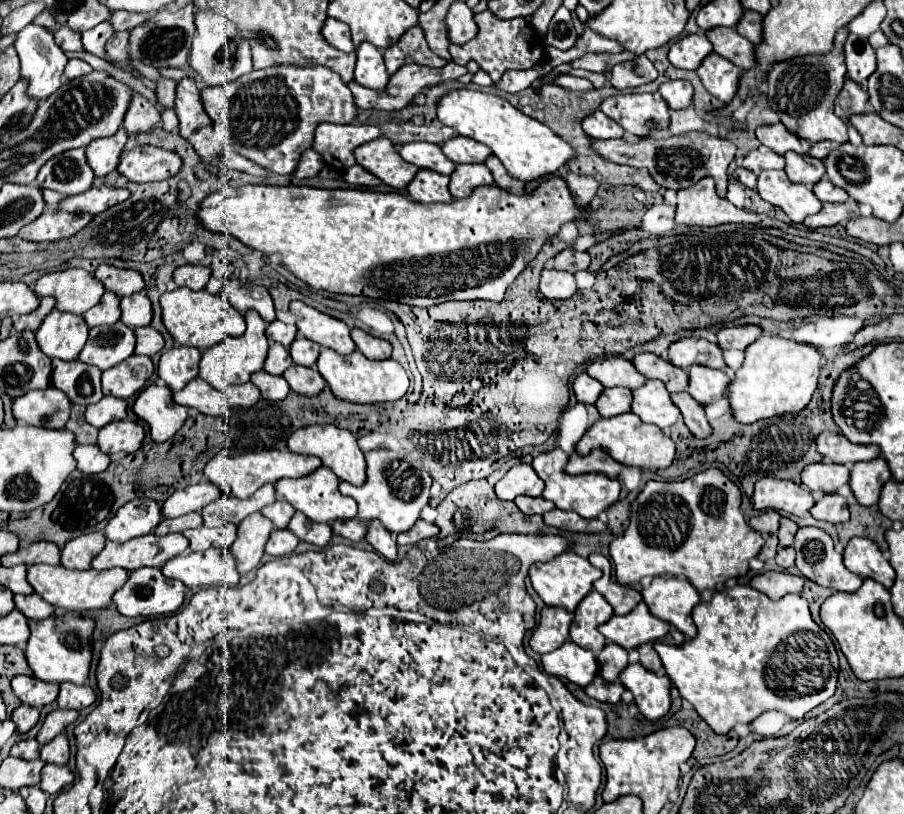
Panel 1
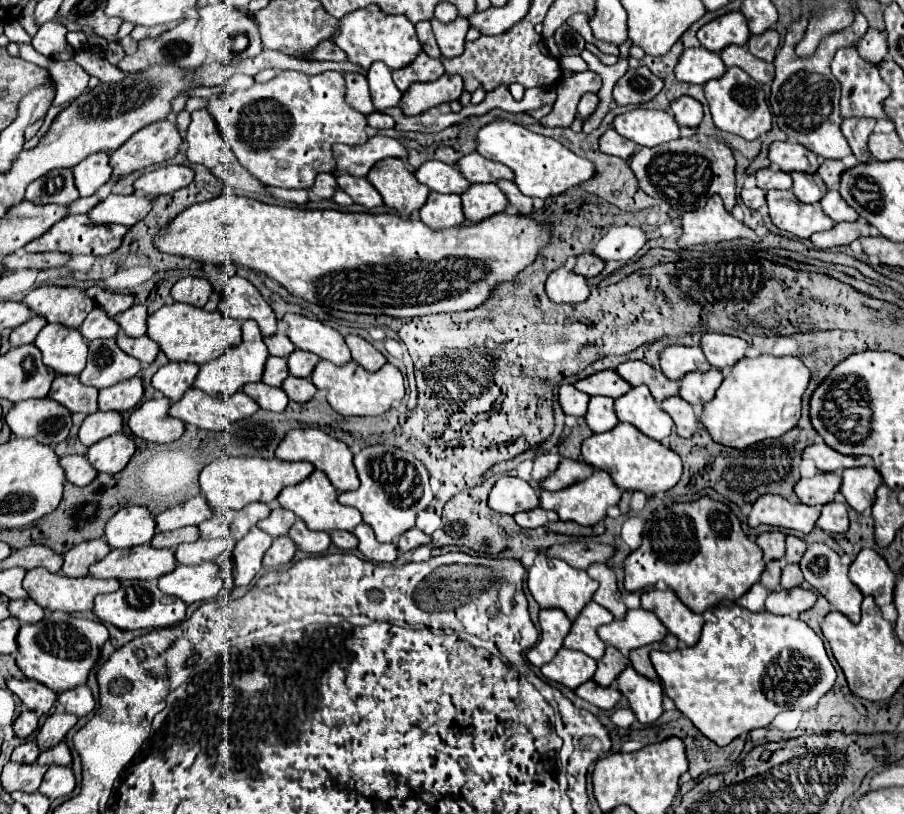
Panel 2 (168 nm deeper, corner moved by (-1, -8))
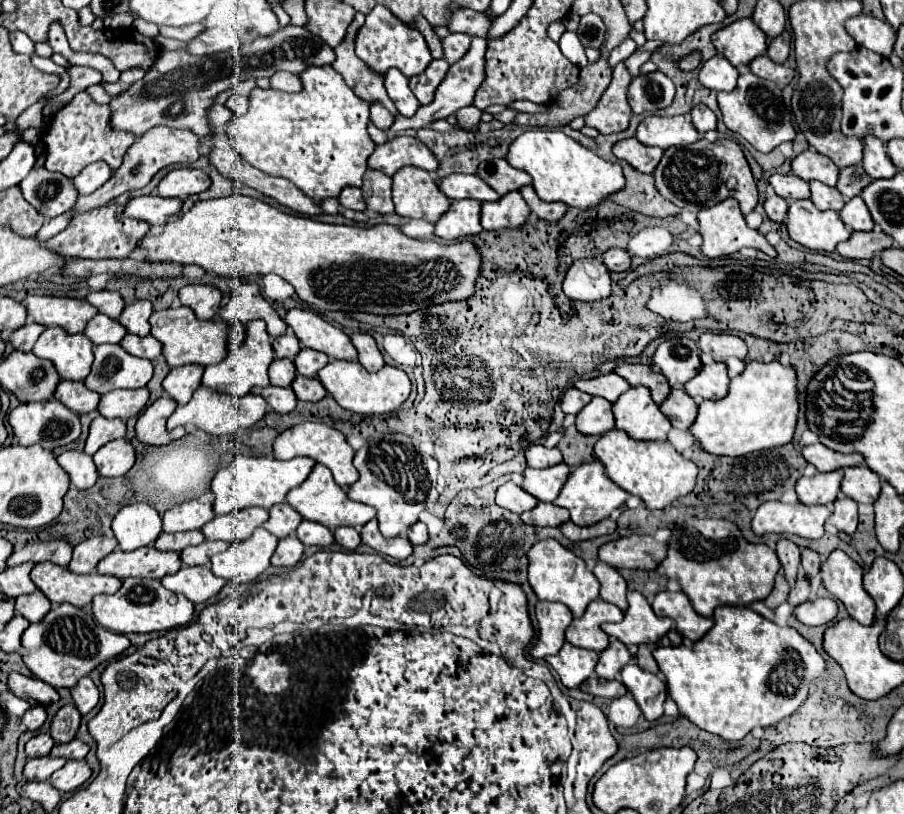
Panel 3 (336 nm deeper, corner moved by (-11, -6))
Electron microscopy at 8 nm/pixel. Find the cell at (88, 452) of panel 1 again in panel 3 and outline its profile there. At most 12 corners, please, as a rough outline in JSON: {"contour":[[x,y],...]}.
{"contour":[[77,450],[63,452],[57,462],[79,490],[99,478],[93,458]]}

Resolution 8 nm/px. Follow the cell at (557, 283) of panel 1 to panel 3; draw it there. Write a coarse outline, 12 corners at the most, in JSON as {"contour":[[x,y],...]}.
{"contour":[[597,258],[575,260],[563,280],[571,300],[611,294],[609,270]]}

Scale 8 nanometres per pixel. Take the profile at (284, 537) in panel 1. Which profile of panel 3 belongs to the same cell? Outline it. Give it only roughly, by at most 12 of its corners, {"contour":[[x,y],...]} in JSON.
{"contour":[[297,536],[279,540],[273,566],[293,568],[303,558]]}

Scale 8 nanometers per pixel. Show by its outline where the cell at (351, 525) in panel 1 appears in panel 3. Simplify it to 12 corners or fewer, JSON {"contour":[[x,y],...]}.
{"contour":[[337,528],[335,540],[345,550],[361,544],[355,528]]}

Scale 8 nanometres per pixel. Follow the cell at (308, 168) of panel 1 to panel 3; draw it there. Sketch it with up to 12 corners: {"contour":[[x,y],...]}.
{"contour":[[345,186],[337,196],[343,208],[365,210],[359,188]]}

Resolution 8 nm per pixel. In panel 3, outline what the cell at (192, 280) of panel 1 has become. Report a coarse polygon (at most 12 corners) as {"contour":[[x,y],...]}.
{"contour":[[187,284],[181,304],[197,318],[215,316],[221,292],[209,284]]}

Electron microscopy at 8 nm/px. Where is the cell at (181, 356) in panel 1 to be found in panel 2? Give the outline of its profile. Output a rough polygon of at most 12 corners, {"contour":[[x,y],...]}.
{"contour":[[169,362],[151,384],[177,402],[193,386],[199,366]]}

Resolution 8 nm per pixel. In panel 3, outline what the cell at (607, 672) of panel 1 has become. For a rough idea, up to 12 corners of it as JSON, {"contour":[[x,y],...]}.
{"contour":[[611,640],[601,652],[597,676],[619,678],[631,652],[623,642]]}

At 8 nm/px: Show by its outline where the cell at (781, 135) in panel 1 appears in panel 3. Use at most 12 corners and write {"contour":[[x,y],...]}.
{"contour":[[811,148],[791,160],[801,180],[835,186],[839,168]]}

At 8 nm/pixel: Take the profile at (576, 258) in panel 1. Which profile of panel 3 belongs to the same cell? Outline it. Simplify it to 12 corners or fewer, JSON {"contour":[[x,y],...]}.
{"contour":[[611,248],[601,262],[611,272],[629,270],[631,256],[621,248]]}

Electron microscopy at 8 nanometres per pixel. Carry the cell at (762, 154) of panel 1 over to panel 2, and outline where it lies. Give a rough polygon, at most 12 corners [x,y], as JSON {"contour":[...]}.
{"contour":[[765,168],[755,174],[761,190],[791,190],[791,176]]}

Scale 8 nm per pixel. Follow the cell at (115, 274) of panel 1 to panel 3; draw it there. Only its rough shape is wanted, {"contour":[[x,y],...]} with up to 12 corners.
{"contour":[[89,292],[87,302],[113,320],[121,316],[125,300],[119,292]]}

